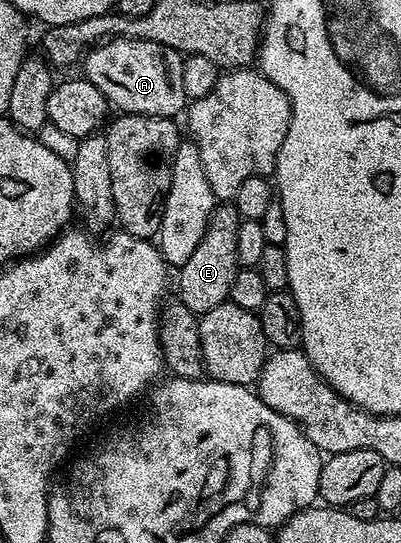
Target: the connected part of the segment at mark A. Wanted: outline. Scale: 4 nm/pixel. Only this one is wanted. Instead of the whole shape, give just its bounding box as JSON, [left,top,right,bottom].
[82,37,189,118]

